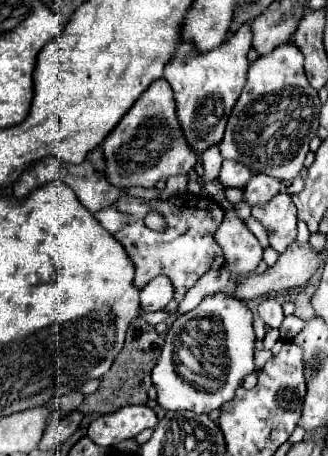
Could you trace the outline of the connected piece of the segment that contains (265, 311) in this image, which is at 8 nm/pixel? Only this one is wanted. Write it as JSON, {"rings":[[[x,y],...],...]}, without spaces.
{"rings":[[[263,300],[259,304],[259,316],[269,328],[279,328],[283,318],[285,318],[283,308],[281,308],[281,304],[277,300]]]}

